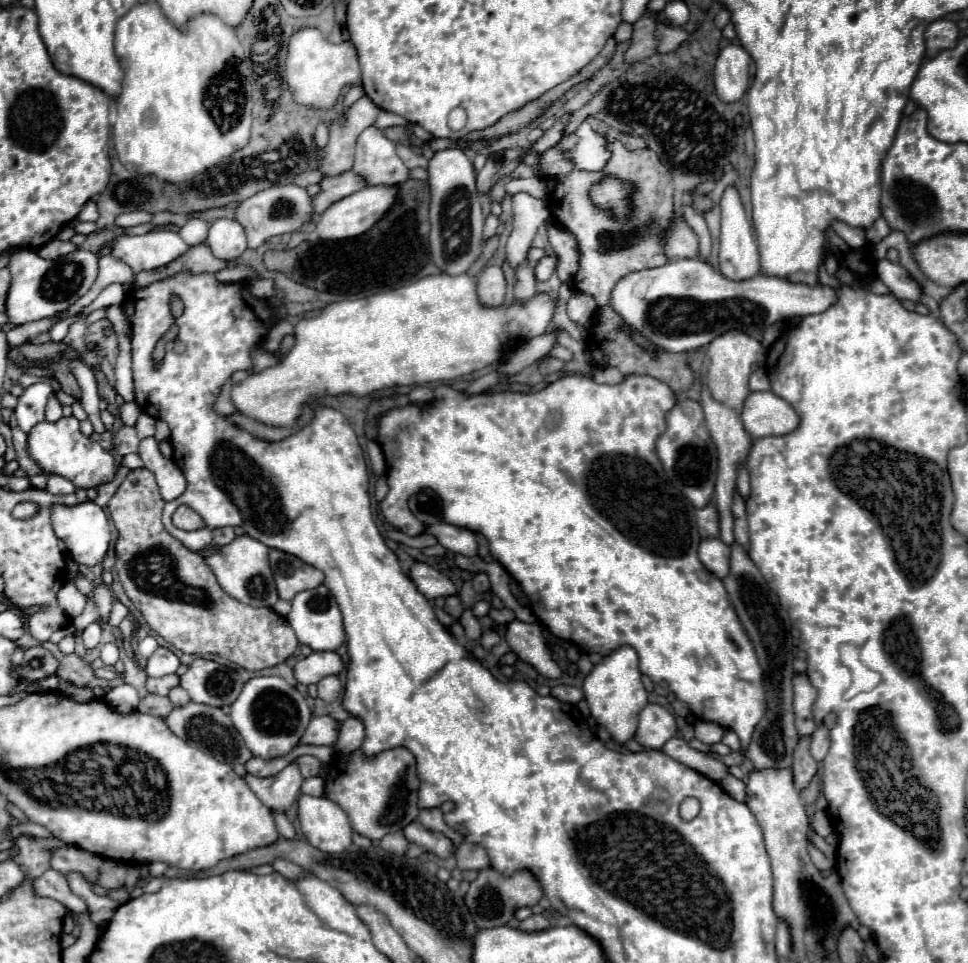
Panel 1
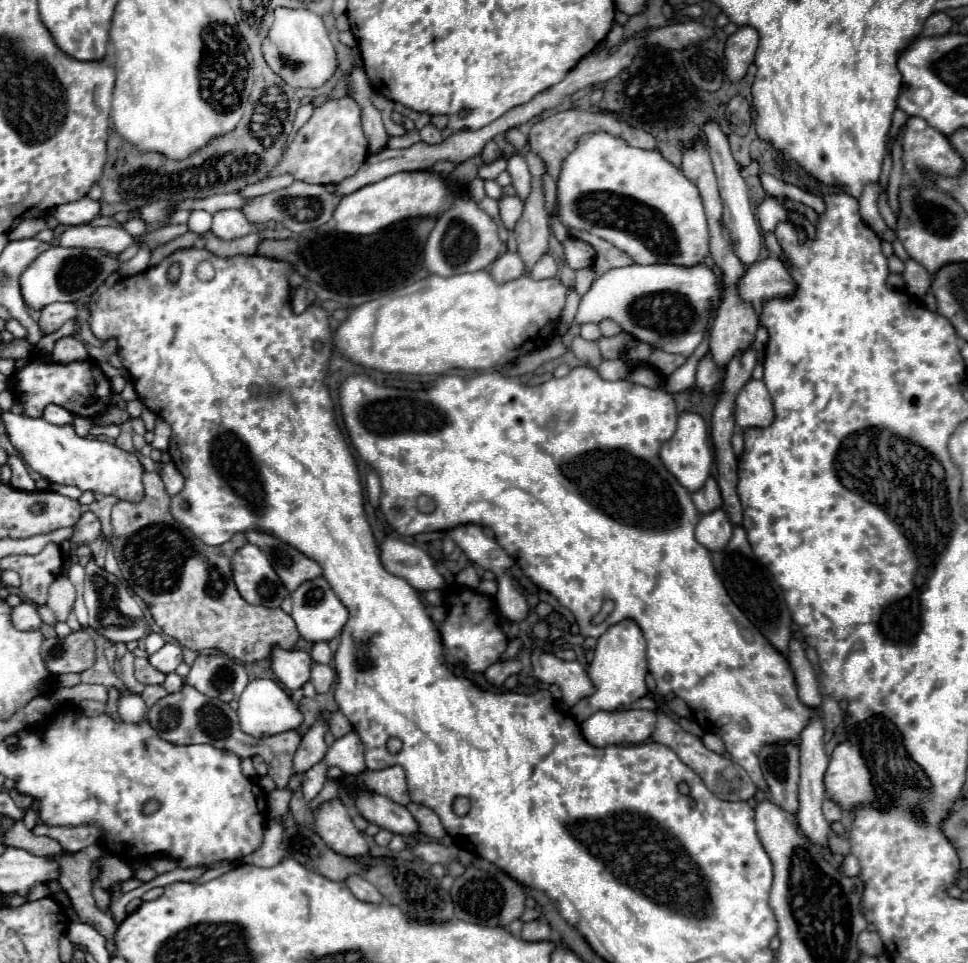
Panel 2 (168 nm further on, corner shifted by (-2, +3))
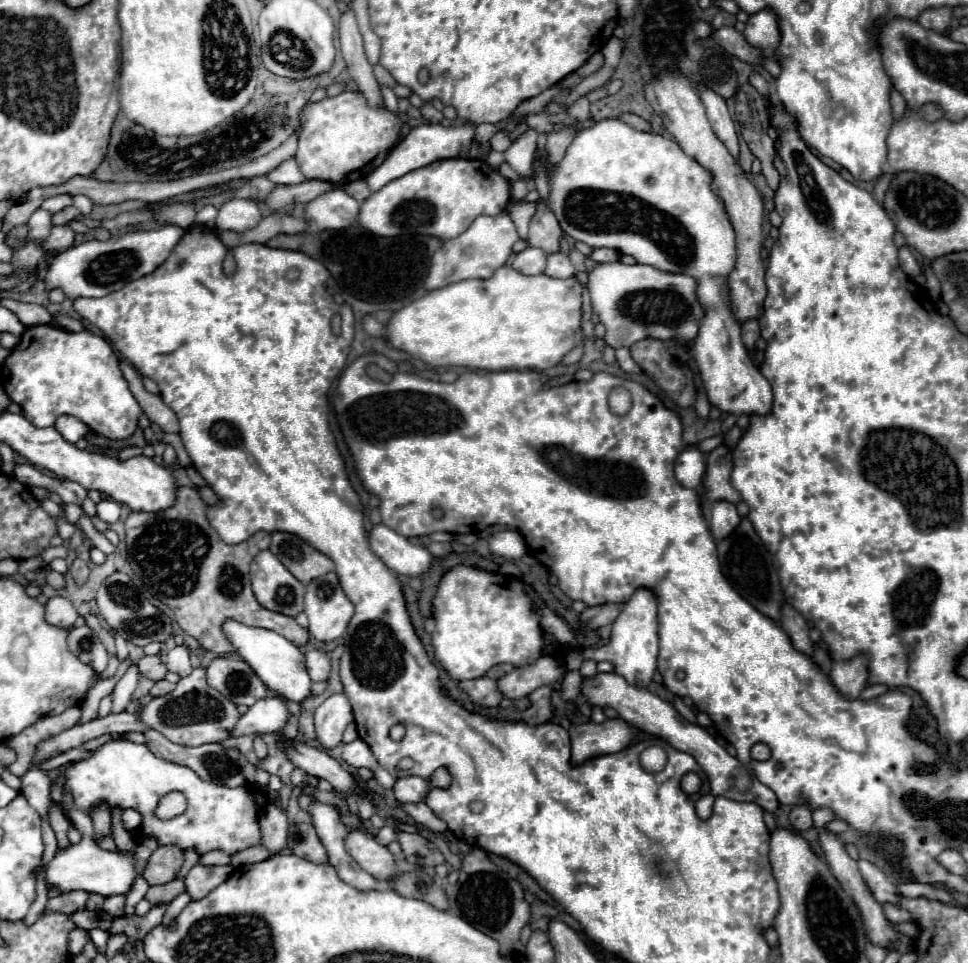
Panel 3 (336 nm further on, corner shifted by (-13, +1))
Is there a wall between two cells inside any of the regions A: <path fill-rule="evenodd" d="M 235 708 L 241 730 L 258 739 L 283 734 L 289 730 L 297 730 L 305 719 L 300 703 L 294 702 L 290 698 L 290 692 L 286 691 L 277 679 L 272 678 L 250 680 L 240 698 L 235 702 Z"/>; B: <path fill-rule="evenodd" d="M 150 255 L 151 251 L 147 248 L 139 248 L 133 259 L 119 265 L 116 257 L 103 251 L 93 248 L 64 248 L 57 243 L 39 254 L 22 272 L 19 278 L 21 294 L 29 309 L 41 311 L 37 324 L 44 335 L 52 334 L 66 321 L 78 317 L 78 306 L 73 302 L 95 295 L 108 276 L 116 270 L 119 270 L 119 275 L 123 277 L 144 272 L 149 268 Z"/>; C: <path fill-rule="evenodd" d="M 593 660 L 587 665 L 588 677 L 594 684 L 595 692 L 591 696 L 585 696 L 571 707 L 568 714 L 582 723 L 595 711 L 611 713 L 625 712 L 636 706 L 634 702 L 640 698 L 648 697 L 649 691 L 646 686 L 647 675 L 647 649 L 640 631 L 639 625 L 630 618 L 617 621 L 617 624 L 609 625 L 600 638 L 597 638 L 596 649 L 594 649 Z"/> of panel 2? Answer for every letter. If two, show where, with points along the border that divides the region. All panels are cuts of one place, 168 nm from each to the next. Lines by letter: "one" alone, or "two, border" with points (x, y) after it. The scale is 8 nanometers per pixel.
A: one
B: two, border (72, 303), (68, 301), (48, 303), (41, 311)
C: one

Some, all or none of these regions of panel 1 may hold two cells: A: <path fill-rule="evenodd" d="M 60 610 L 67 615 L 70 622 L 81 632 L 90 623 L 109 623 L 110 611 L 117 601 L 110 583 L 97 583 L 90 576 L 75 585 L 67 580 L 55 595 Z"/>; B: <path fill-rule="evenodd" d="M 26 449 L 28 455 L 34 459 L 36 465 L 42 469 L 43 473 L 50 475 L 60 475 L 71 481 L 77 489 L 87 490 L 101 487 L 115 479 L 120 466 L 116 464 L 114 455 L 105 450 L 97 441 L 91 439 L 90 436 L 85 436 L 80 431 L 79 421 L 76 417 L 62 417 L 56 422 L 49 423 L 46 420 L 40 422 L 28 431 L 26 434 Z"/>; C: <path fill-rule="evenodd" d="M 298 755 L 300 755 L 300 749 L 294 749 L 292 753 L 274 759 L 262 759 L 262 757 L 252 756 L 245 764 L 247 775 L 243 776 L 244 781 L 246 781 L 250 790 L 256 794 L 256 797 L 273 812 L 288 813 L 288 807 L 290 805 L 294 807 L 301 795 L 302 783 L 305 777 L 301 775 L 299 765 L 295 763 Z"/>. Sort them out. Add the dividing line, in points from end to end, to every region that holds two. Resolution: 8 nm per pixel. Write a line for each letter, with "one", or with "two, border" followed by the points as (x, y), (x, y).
A: two, border (75, 585), (85, 599), (85, 605), (77, 617), (70, 619)
B: one
C: two, border (294, 760), (270, 776), (260, 777), (247, 774)

